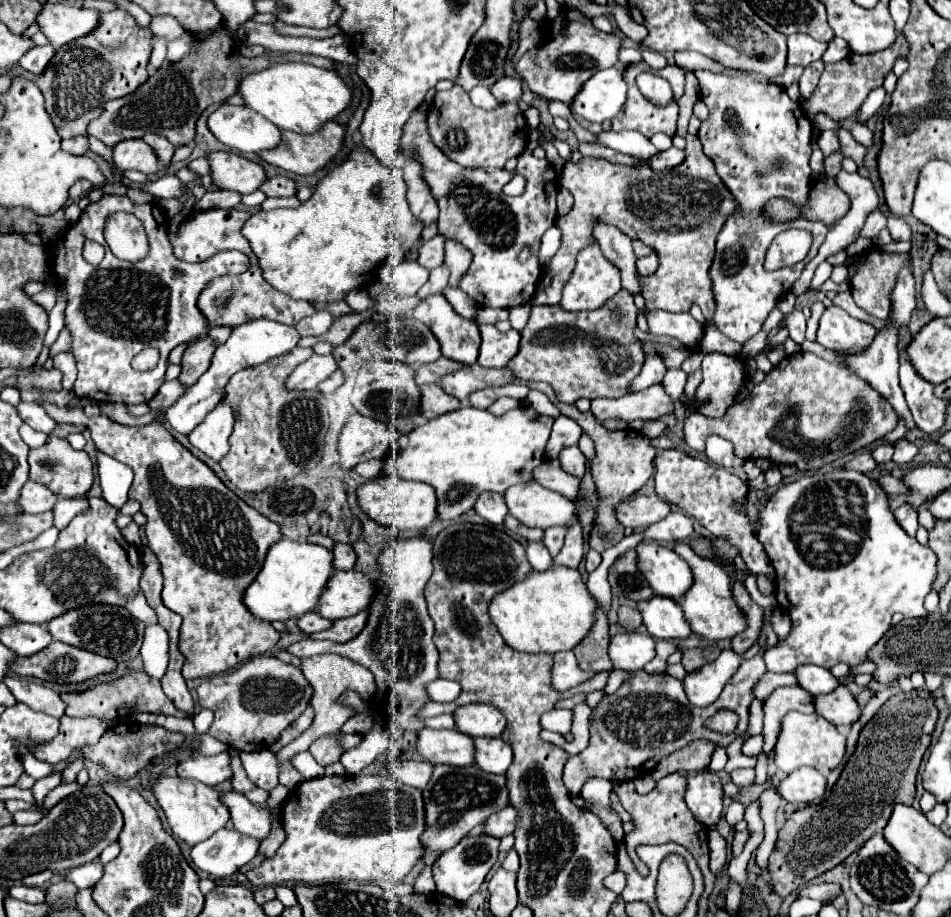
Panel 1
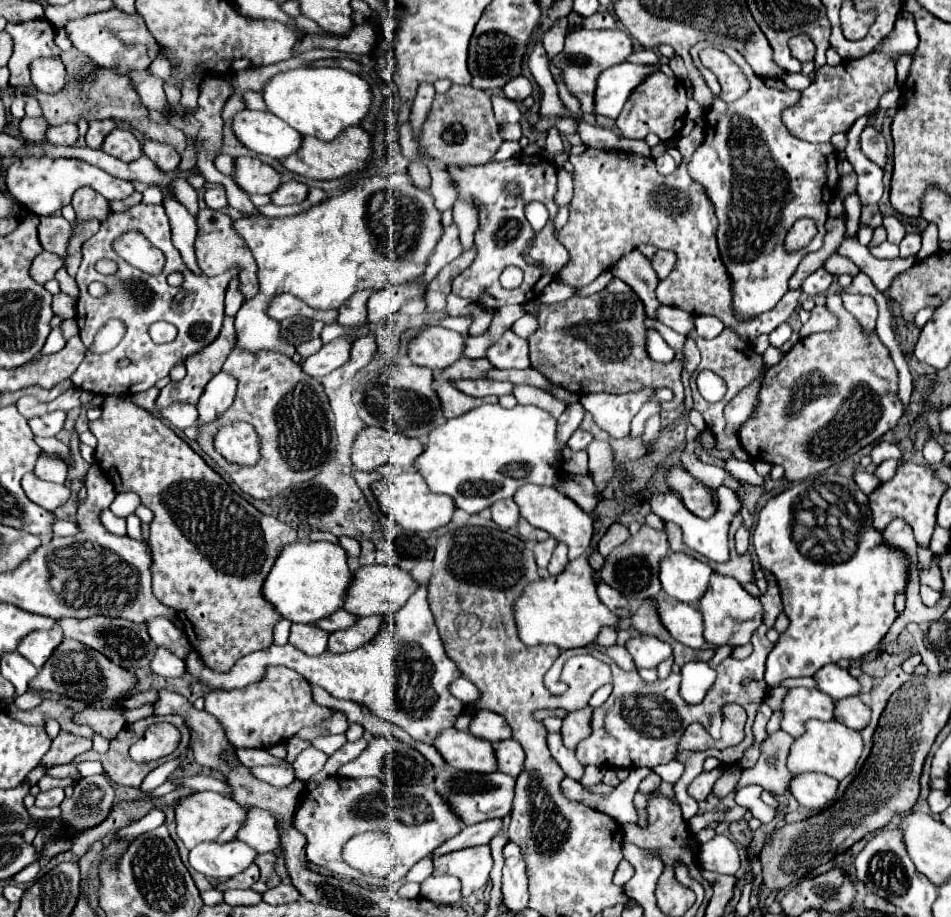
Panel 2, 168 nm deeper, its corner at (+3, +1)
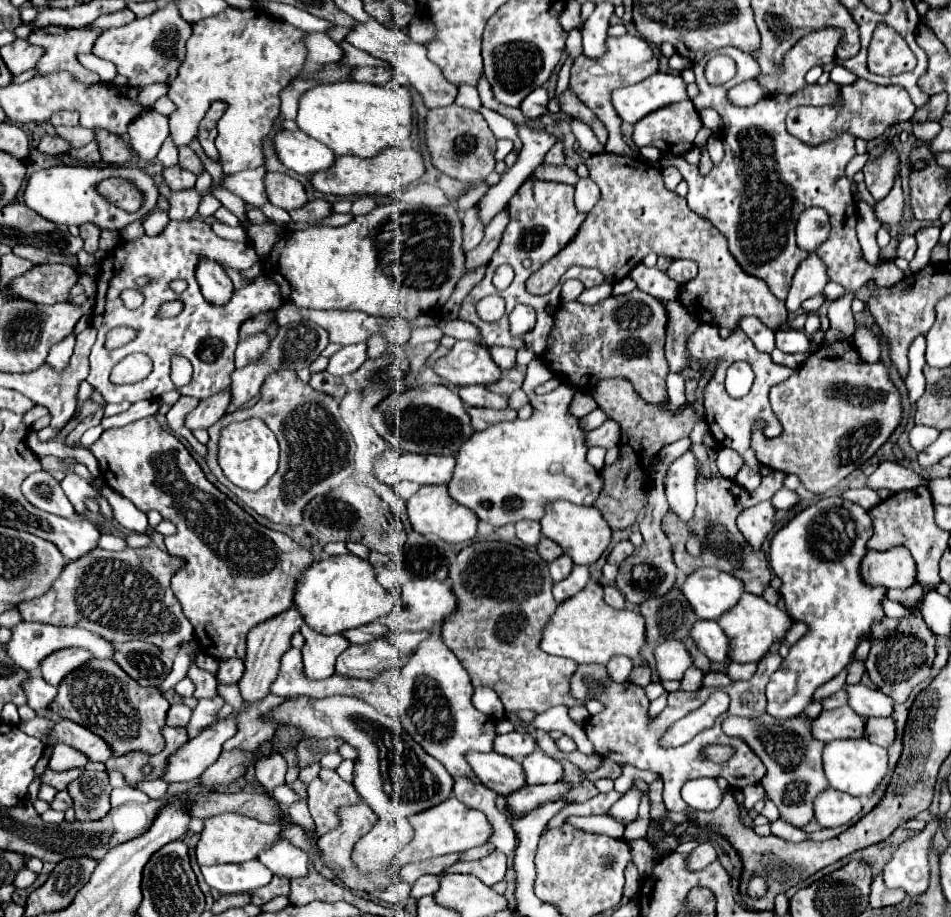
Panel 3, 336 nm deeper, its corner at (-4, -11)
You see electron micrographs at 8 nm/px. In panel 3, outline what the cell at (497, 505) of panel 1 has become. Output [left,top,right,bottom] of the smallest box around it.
[516,521,542,545]

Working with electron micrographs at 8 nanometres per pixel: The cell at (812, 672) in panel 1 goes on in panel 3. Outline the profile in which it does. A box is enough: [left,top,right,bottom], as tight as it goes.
[844,683,894,719]

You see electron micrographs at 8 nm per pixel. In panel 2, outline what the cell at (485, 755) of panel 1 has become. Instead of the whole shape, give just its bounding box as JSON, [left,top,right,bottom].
[495,739,525,777]

